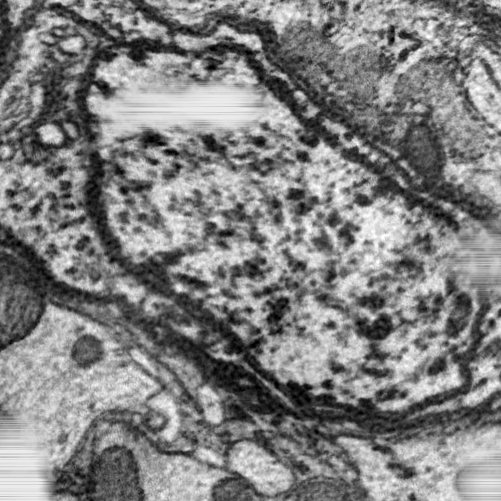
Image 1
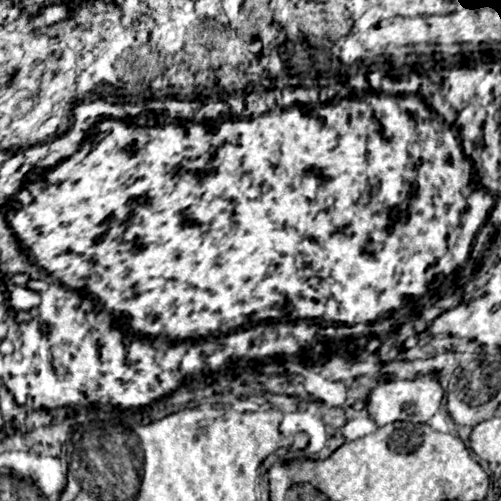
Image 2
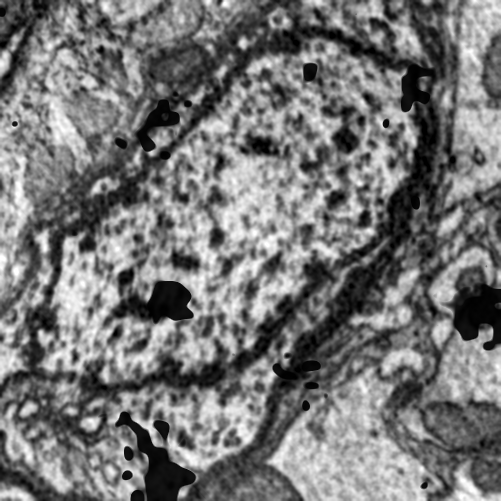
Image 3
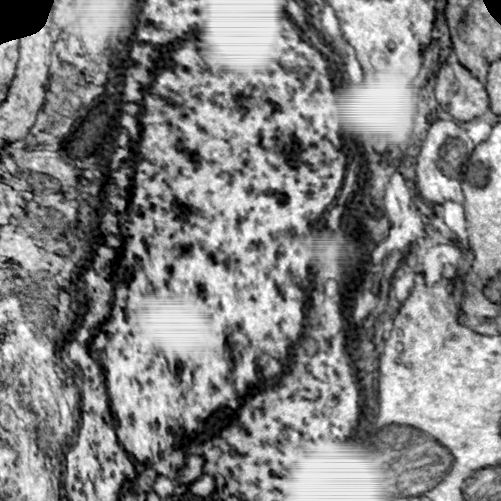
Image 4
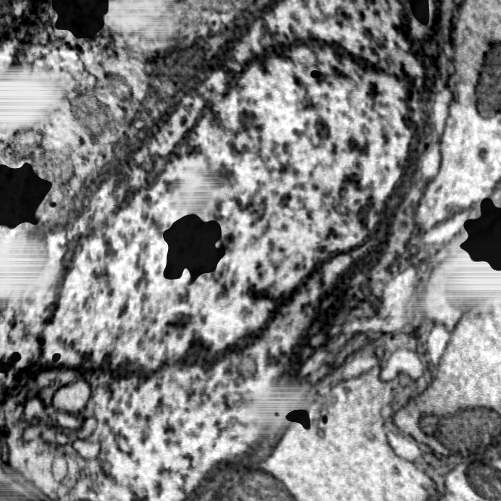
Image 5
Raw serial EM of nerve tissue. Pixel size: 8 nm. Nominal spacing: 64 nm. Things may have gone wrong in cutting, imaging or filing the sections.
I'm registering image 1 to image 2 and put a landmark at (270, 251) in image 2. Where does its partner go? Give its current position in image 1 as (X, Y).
(264, 264)

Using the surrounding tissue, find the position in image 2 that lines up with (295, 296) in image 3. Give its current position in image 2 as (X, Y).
(259, 314)

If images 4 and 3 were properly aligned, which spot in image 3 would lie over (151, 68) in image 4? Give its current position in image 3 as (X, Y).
(268, 43)

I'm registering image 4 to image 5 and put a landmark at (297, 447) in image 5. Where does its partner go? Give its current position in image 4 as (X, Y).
(398, 389)

